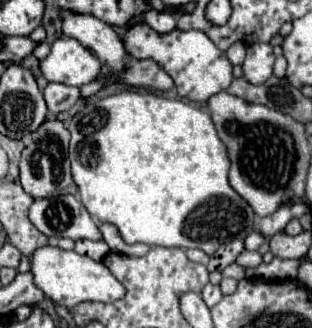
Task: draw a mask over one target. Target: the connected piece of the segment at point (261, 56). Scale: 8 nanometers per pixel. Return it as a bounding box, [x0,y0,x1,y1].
[243,43,273,85]

